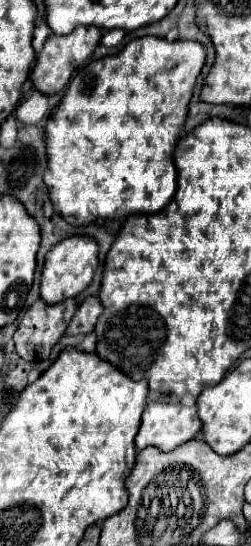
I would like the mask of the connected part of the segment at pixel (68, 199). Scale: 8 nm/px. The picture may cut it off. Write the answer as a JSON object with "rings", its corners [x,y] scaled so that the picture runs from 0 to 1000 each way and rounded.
{"rings":[[[566,68],[518,75],[470,101],[375,108],[287,141],[247,185],[183,222],[191,306],[175,335],[215,386],[295,416],[382,401],[502,401],[526,390],[645,386],[701,350],[685,277],[749,211],[781,141],[821,112],[821,93],[781,75],[661,75]]]}

